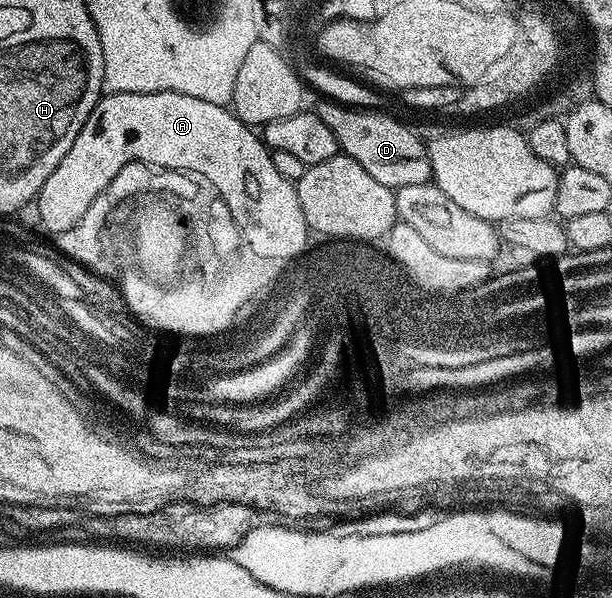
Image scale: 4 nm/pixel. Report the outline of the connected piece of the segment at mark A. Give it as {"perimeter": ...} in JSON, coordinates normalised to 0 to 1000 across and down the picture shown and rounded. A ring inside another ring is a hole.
{"perimeter":[[[252,152],[250,156],[170,157],[155,172],[132,222],[113,242],[113,256],[67,309],[60,328],[64,349],[62,378],[83,386],[85,395],[103,385],[119,383],[145,343],[152,343],[175,311],[186,308],[194,296],[198,276],[208,266],[253,266],[253,273],[279,273],[279,279],[319,279],[332,286],[338,299],[346,299],[351,313],[371,326],[377,339],[377,360],[391,383],[395,405],[413,410],[431,430],[443,436],[453,426],[459,436],[475,436],[503,418],[502,365],[492,349],[487,311],[477,301],[459,296],[446,278],[443,253],[431,242],[428,231],[402,206],[392,202],[384,187],[371,179],[356,179],[322,162],[297,159],[288,152]]]}

